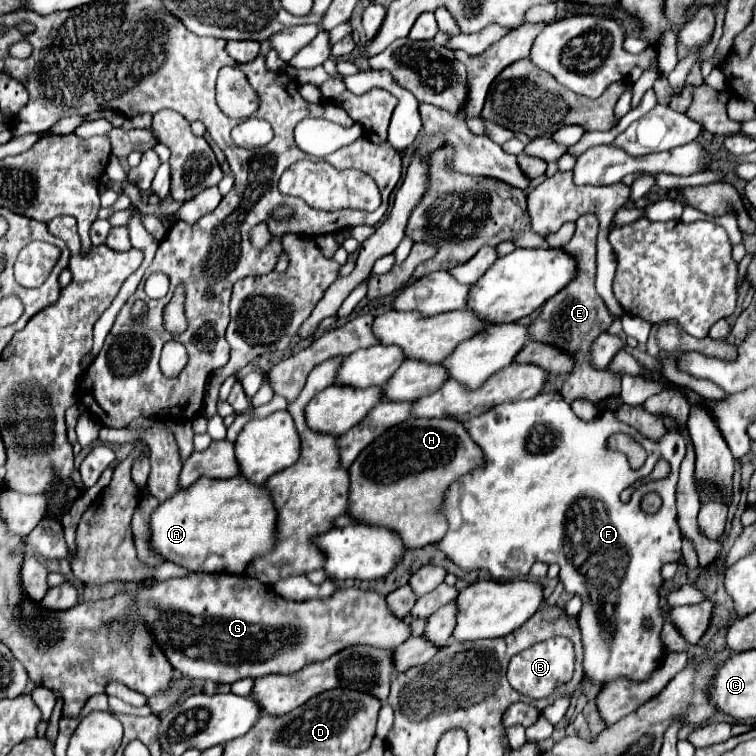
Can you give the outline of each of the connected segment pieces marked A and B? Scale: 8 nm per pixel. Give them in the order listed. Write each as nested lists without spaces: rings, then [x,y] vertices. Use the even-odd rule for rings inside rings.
[[[201,477],[189,489],[177,491],[151,513],[151,549],[191,573],[243,573],[247,563],[273,547],[275,507],[265,487],[253,487],[243,477]]]
[[[555,637],[555,639],[547,639],[543,643],[537,643],[533,647],[525,649],[523,653],[515,655],[509,663],[507,679],[519,693],[539,699],[539,697],[551,695],[557,685],[567,683],[573,675],[573,665],[575,665],[573,643],[567,637]]]

